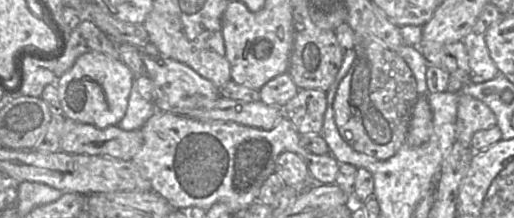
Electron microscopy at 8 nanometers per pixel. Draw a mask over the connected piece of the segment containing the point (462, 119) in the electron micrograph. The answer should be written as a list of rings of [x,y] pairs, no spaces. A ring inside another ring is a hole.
[[[460,93],[456,138],[466,148],[471,148],[475,133],[496,126],[497,119],[493,111],[481,100]]]

